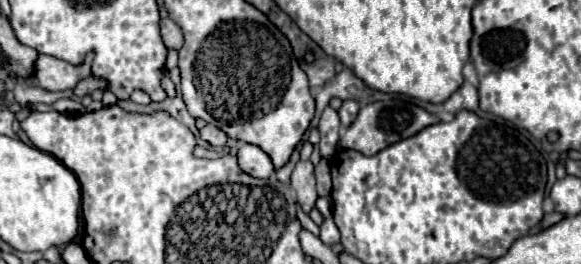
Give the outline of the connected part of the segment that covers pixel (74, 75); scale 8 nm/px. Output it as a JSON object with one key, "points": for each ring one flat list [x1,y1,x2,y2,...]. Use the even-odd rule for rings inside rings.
{"points":[[39,54,35,60,35,66,33,66,33,74,25,78,25,84,43,88,47,92,59,92,59,90,73,88,81,78,87,78,89,74,91,74,89,62,75,68,53,56]]}

